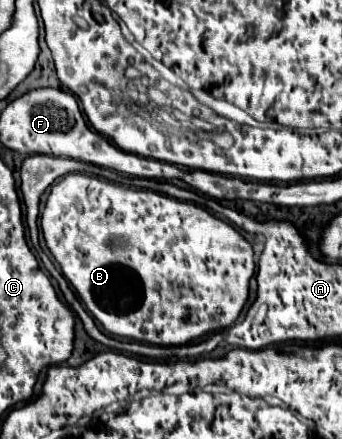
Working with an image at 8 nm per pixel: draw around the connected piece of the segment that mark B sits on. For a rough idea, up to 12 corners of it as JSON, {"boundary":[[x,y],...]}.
{"boundary":[[67,174],[41,230],[109,334],[231,326],[251,244],[197,204]]}

